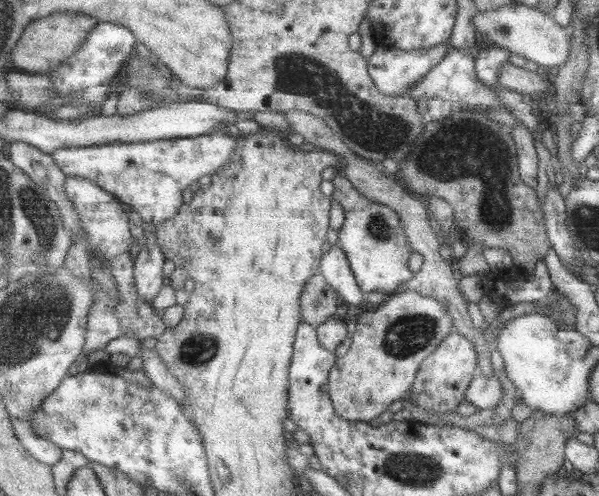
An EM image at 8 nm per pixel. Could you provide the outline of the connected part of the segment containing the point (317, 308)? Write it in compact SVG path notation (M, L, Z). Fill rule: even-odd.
M322 272L309 280L303 295L304 320L319 326L338 317L341 295Z

